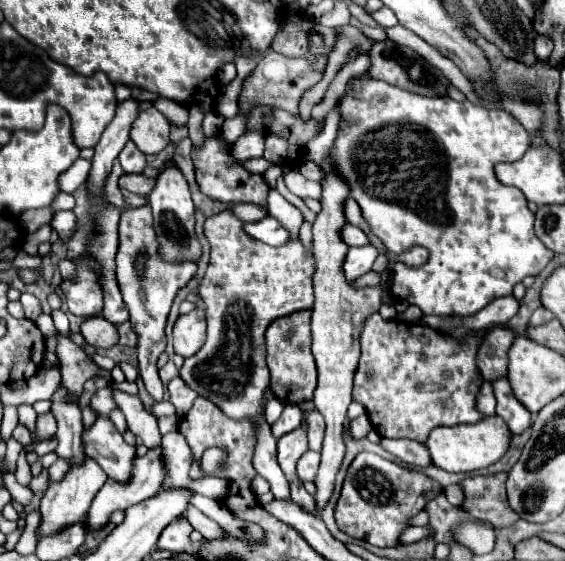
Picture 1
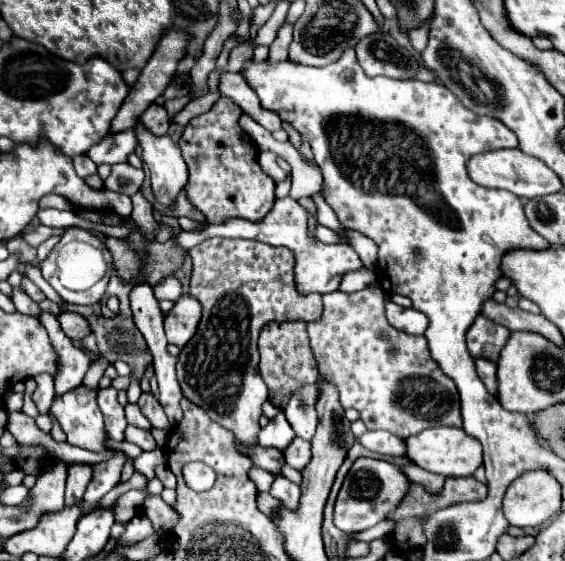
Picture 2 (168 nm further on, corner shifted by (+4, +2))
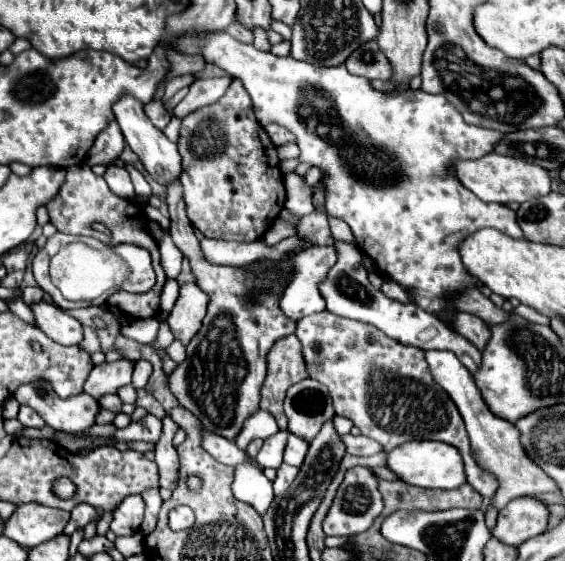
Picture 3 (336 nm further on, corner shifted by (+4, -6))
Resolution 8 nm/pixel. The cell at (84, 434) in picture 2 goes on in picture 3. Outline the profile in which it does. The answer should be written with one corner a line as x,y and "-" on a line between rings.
32,381
24,383
16,389
14,397
20,405
32,407
46,425
56,431
76,433
94,425
94,417
98,413
98,403
90,395
78,395
70,399
56,397
52,385
48,381

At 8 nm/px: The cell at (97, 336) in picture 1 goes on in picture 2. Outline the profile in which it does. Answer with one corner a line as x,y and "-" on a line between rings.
60,313
58,319
60,319
60,325
62,325
62,331
74,341
80,341
88,333
92,333
88,319
78,315
78,313

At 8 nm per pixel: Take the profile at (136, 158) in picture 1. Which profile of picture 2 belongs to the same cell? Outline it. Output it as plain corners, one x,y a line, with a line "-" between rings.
134,129
116,133
116,135
106,135
98,145
94,145
86,155
96,163
96,165
114,165
114,163
126,163
128,155
134,153
138,141

